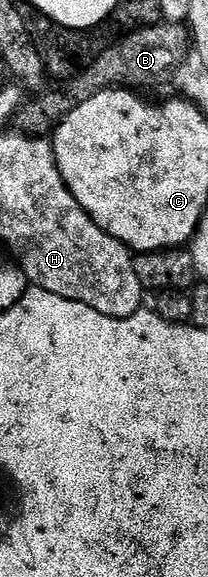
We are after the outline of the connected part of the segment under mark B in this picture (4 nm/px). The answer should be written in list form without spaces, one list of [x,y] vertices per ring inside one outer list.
[[[157,22],[154,26],[137,27],[119,42],[111,44],[107,50],[99,53],[96,61],[81,70],[75,78],[65,83],[66,94],[48,94],[42,92],[33,100],[19,106],[16,115],[17,129],[27,136],[46,136],[57,127],[58,123],[71,114],[84,100],[92,100],[92,96],[100,96],[102,90],[129,88],[141,91],[141,86],[162,86],[177,75],[180,64],[192,53],[192,39],[189,29],[181,22]]]

